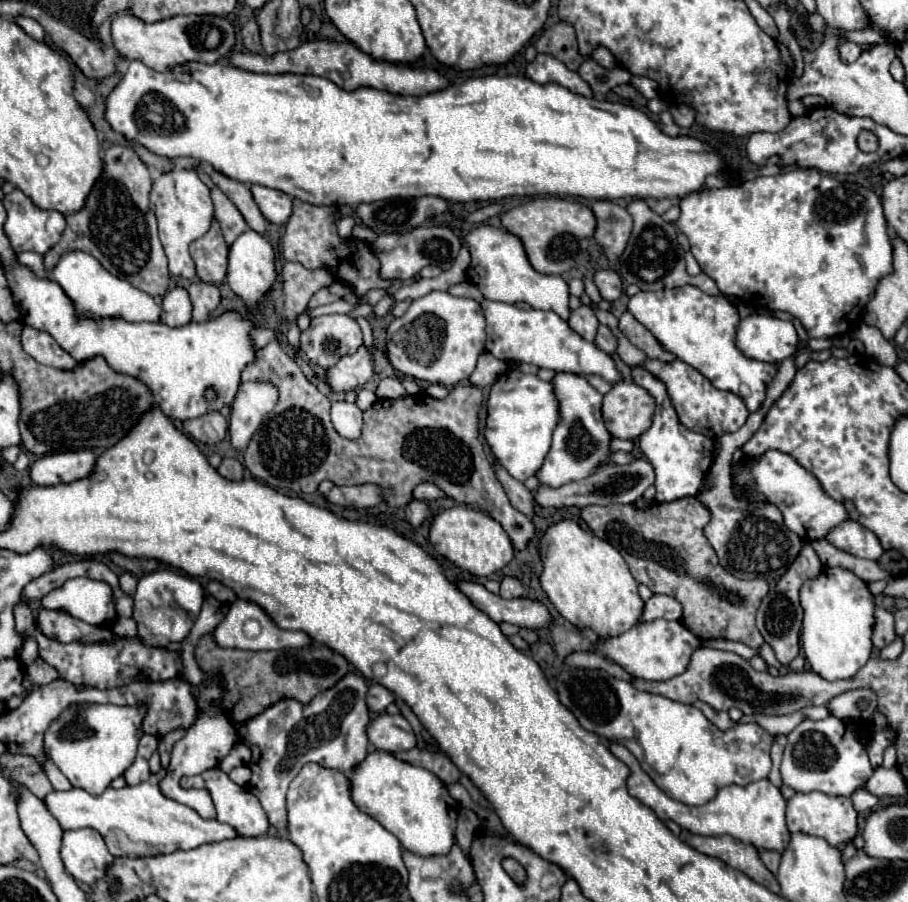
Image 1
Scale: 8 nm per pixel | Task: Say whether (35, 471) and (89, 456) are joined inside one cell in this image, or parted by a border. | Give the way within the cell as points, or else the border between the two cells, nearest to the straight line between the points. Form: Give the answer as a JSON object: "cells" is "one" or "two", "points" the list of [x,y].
{"cells":"one","points":[[59,467],[86,466]]}

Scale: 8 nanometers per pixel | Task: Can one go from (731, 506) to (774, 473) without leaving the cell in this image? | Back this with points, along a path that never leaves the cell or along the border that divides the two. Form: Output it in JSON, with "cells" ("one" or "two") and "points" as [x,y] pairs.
{"cells":"two","points":[[732,483],[731,467],[733,463]]}

